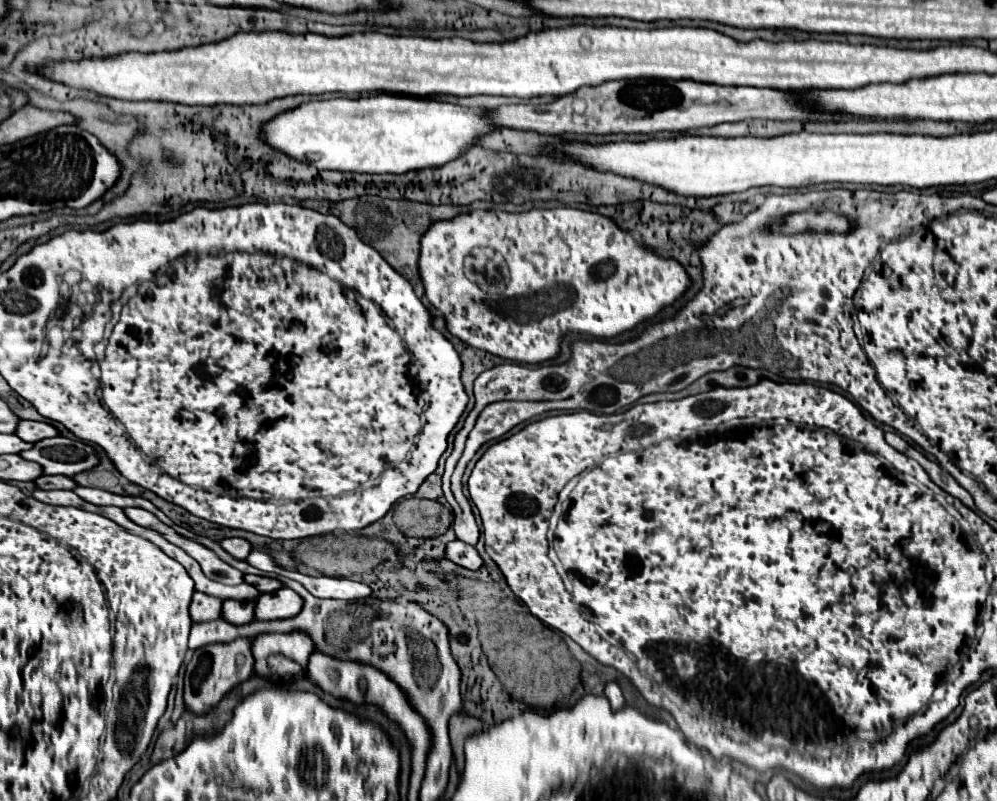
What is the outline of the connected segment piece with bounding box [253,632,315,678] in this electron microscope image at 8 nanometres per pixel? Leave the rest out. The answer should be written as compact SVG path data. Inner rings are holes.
M303 632L291 634L261 634L253 638L253 658L255 658L255 674L261 678L269 678L271 670L267 666L269 654L281 654L307 668L307 658L313 652L313 642Z

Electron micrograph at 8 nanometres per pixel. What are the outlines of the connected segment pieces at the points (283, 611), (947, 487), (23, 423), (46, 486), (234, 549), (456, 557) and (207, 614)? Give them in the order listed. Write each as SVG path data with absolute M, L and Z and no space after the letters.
M279 588L271 594L261 594L255 600L255 620L293 618L303 606L303 600L289 588Z
M909 446L907 448L907 452L905 452L909 458L913 458L913 460L917 460L921 466L923 466L923 470L929 474L929 478L941 488L941 490L945 490L947 494L951 494L951 496L955 496L955 498L959 498L967 508L971 508L973 512L977 512L977 514L981 514L979 510L977 510L977 506L975 506L975 502L973 502L973 498L971 498L971 494L965 490L965 488L961 488L955 480L953 480L953 476L949 476L937 462L933 462L933 460L929 460L925 454L921 454L919 450L915 450L913 446Z
M19 420L15 434L17 434L21 440L25 440L25 442L37 442L37 440L43 440L43 438L53 438L53 436L57 436L59 432L57 432L51 424L47 424L47 422Z
M39 476L35 478L35 486L41 490L73 490L77 484L67 476Z
M225 538L219 544L227 554L231 554L237 560L245 560L245 556L249 556L249 552L251 552L251 544L243 538Z
M453 540L447 544L445 548L445 560L457 564L457 566L463 566L467 570L479 570L483 566L483 560L481 556L477 554L477 550L461 540Z
M195 592L189 606L189 616L191 622L217 620L217 616L221 616L221 600L217 600L215 596L207 596L203 592Z

